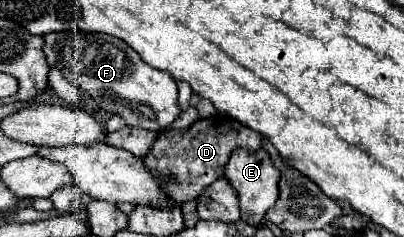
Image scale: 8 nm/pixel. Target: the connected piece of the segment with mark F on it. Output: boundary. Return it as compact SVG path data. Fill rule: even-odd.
M53 32L43 38L43 52L49 66L59 68L71 84L85 90L103 110L121 114L129 126L159 132L181 116L183 110L177 102L177 82L171 74L143 64L141 56L123 40L89 32Z

